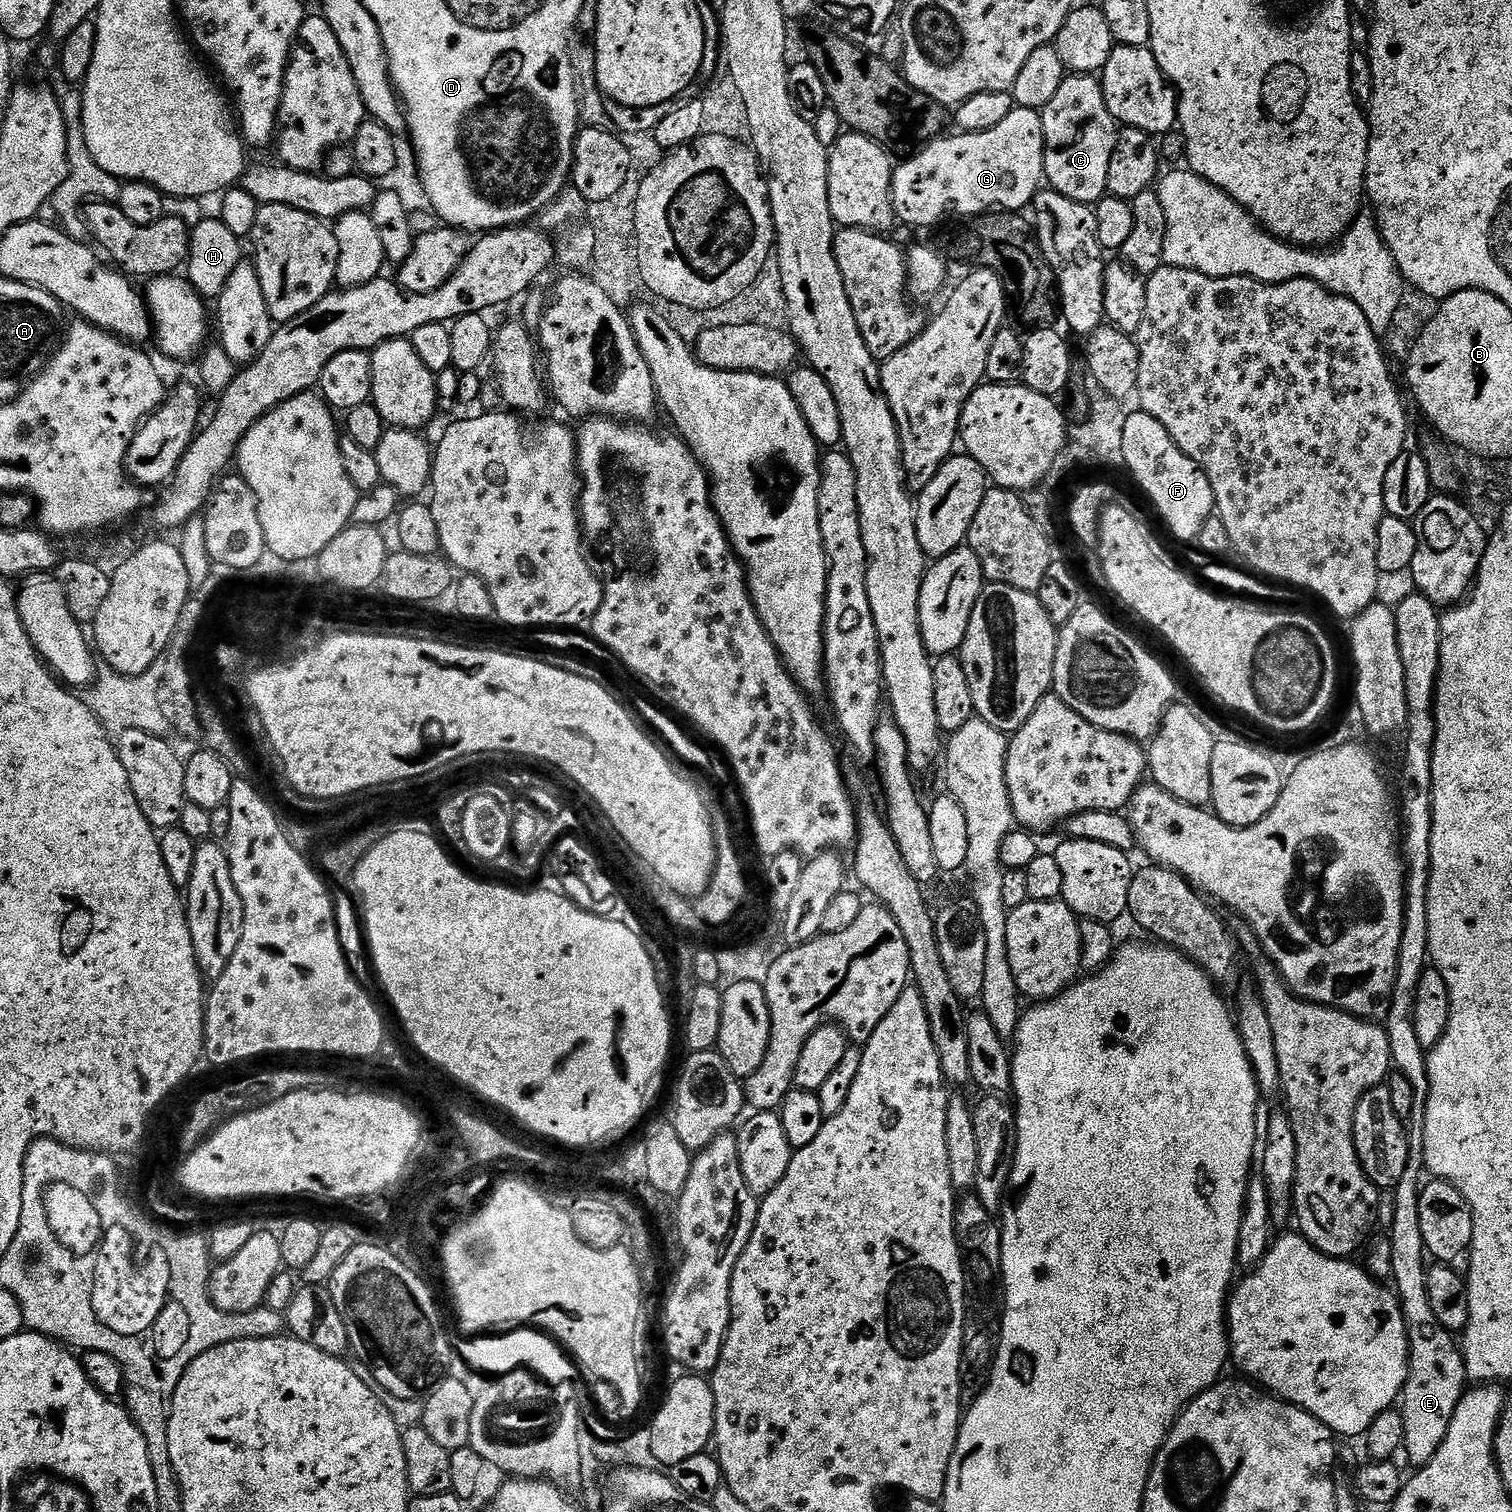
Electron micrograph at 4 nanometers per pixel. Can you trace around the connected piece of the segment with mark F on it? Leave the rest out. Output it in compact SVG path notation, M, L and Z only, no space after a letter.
M1139 410L1129 411L1122 433L1120 455L1123 467L1128 467L1128 472L1136 479L1137 486L1148 495L1149 502L1156 507L1156 512L1164 519L1165 526L1178 539L1195 541L1202 526L1206 525L1206 520L1210 519L1216 511L1214 490L1204 471L1190 458L1186 458L1186 454L1182 454L1182 450L1178 450L1174 438L1170 438L1170 434L1166 434L1166 426L1162 426L1162 422L1158 422L1158 418L1150 418L1150 414Z

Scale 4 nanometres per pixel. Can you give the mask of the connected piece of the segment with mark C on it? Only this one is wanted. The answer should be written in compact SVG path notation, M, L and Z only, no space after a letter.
M1092 74L1065 75L1062 86L1054 93L1054 99L1042 110L1044 118L1044 178L1051 191L1062 194L1074 202L1095 206L1103 200L1108 183L1106 174L1110 174L1110 158L1114 154L1118 125L1106 106L1104 91L1099 79Z

